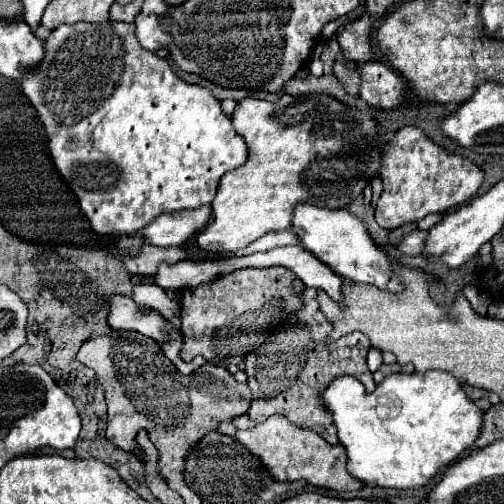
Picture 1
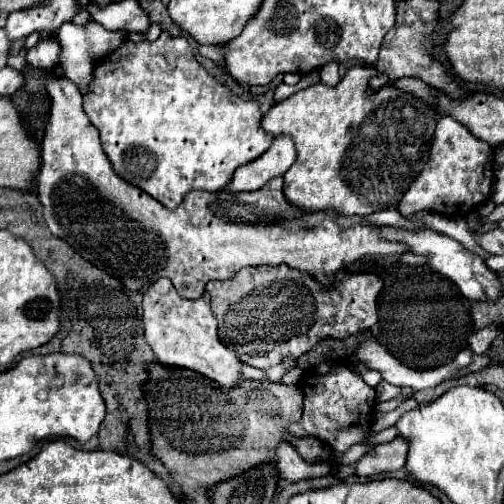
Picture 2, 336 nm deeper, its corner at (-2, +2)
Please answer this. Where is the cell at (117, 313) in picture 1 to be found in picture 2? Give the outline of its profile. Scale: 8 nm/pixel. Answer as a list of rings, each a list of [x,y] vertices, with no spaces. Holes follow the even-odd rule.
[[[160,278],[144,292],[142,310],[144,310],[142,320],[144,320],[146,344],[154,350],[160,362],[178,368],[190,368],[214,380],[220,386],[230,386],[242,378],[238,370],[240,360],[236,360],[234,352],[224,348],[218,340],[216,334],[218,324],[216,318],[212,316],[210,298],[206,292],[198,300],[186,300],[178,296],[168,278]]]

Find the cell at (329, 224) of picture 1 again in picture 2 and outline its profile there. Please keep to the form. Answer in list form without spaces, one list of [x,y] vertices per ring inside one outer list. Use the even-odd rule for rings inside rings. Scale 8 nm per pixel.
[[[378,226],[376,230],[384,240],[404,244],[410,254],[426,258],[426,266],[430,266],[434,272],[450,278],[468,300],[496,300],[500,296],[500,282],[498,282],[496,274],[484,264],[484,260],[480,256],[466,250],[460,242],[456,242],[440,232],[428,230],[428,228],[406,230],[406,228],[394,228],[394,226]]]

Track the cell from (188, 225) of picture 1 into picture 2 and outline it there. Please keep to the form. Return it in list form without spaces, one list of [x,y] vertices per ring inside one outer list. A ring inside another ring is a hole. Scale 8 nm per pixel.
[[[288,136],[278,138],[274,140],[272,148],[264,152],[260,158],[236,168],[226,190],[232,194],[260,190],[272,178],[282,176],[294,164],[294,160],[296,160],[296,150],[292,140]]]

